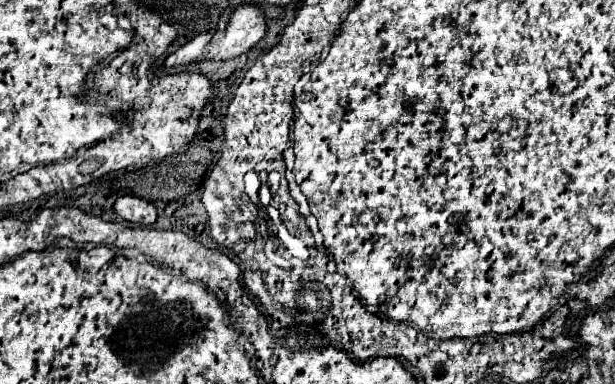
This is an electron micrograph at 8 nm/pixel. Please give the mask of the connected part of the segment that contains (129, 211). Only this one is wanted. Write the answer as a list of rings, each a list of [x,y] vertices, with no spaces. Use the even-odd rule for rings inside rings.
[[[121,195],[121,197],[117,197],[117,201],[115,201],[113,207],[115,207],[115,213],[121,215],[129,223],[151,225],[157,219],[155,205],[149,203],[149,201],[145,201],[145,199],[133,197],[133,195]]]

